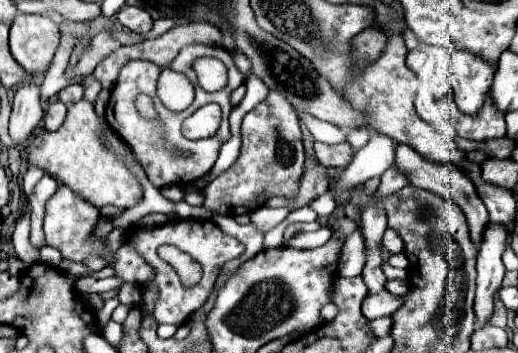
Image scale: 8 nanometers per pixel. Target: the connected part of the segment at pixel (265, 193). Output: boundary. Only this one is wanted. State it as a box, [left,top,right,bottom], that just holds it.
[203,91,305,215]

